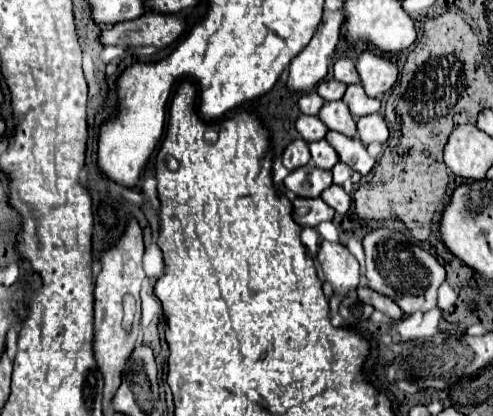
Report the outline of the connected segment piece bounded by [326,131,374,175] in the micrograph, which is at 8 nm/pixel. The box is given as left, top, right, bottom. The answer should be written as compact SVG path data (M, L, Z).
M330 131L326 139L336 149L342 163L350 165L360 175L368 175L372 171L374 157L368 155L366 145L358 137L346 137L346 135L338 133L338 131Z

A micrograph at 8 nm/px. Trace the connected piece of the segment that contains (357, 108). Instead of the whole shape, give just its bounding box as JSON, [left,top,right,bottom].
[344,83,380,117]

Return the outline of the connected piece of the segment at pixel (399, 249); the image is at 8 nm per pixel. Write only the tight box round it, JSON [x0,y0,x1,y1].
[364,227,446,315]

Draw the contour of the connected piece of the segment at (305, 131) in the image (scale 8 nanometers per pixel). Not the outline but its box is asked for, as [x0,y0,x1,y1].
[296,115,328,143]

